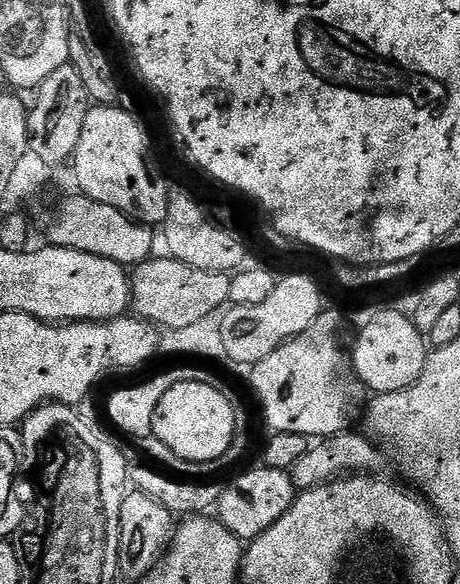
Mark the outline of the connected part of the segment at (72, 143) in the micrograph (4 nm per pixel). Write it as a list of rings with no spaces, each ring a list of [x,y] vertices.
[[[72,65],[55,69],[55,73],[41,83],[36,95],[37,104],[29,111],[31,150],[43,159],[49,169],[55,169],[60,163],[68,164],[72,160],[79,145],[79,133],[83,133],[83,121],[87,121],[91,100]]]

